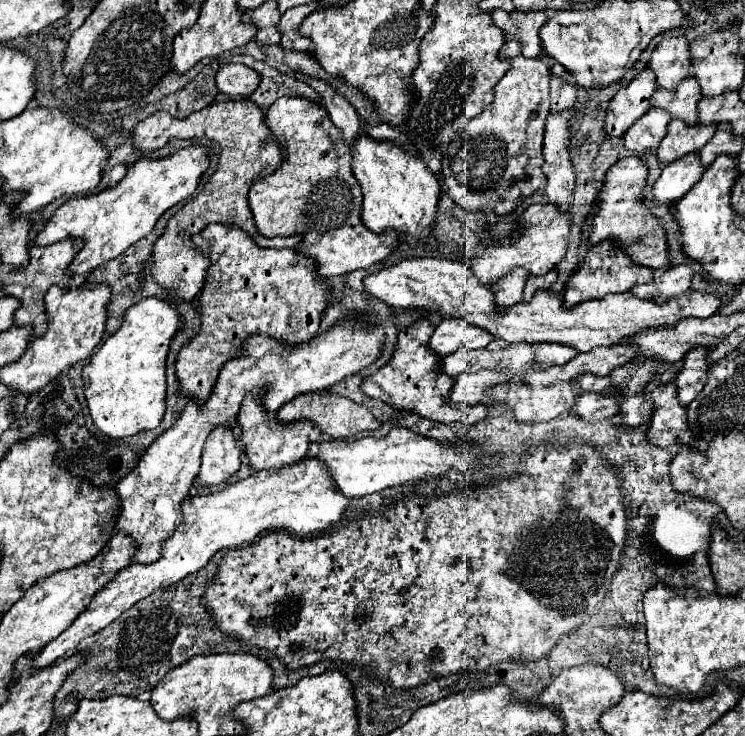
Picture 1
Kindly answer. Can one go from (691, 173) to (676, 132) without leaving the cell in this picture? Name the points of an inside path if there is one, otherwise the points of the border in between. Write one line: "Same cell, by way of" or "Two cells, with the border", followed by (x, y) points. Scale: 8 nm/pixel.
Two cells, with the border (662, 167), (671, 165), (673, 162), (679, 161), (681, 158), (687, 157), (689, 154), (698, 151)

